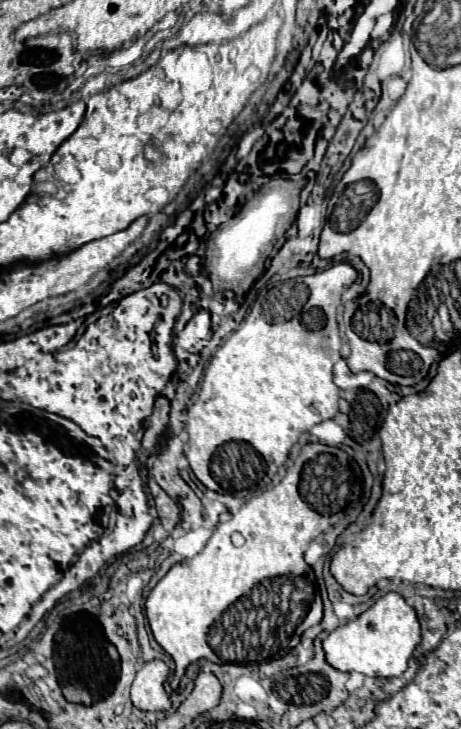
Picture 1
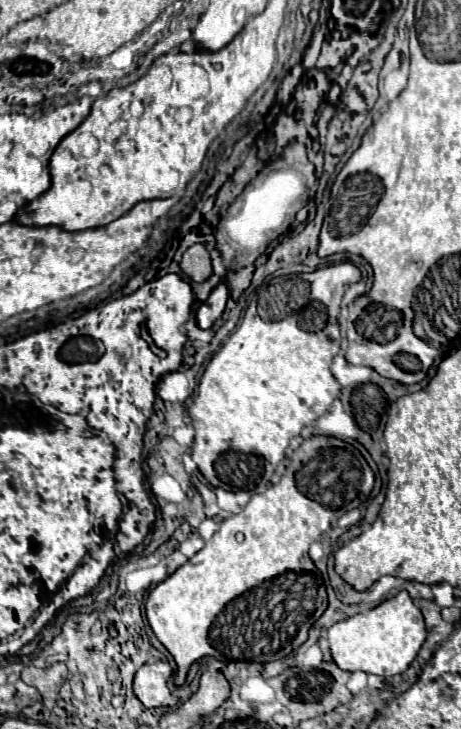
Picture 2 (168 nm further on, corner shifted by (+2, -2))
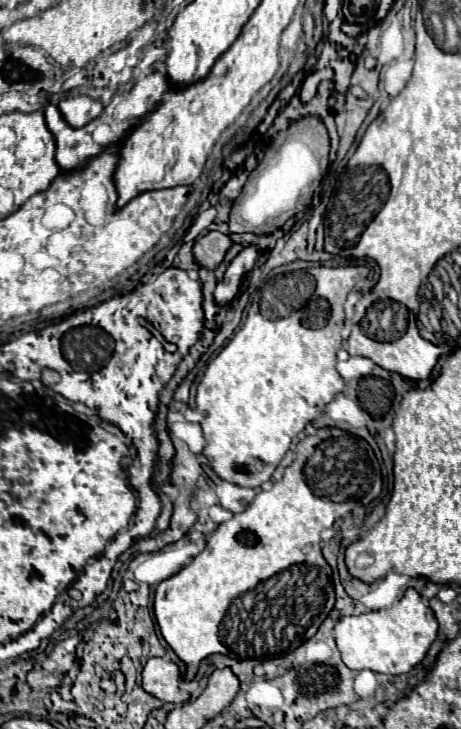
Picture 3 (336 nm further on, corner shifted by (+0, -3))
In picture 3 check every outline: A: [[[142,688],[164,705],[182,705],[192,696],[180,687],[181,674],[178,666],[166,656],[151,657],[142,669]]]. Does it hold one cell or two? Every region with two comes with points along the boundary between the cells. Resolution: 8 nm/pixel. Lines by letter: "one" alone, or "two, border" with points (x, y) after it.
A: one

